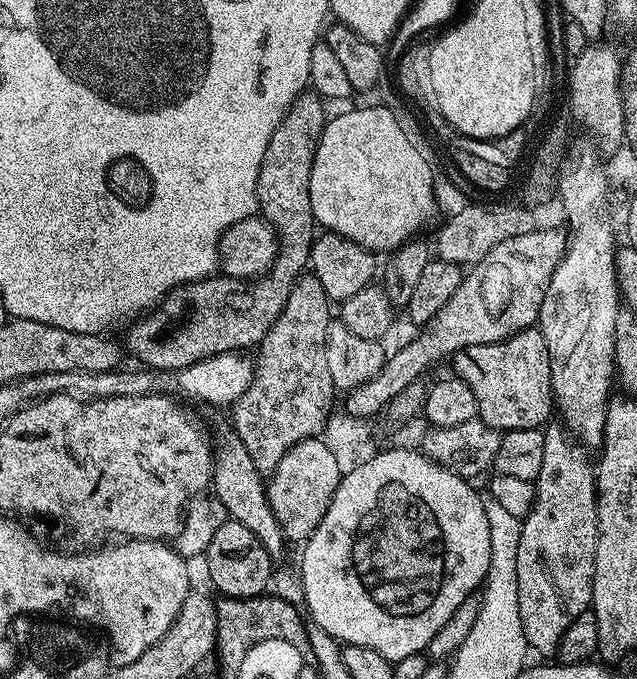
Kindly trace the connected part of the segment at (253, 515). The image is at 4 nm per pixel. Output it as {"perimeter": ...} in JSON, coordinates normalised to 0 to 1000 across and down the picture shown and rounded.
{"perimeter":[[[345,613],[336,614],[333,630],[334,638],[339,635],[345,641],[345,660],[342,654],[333,675],[330,719],[338,735],[349,739],[363,764],[380,769],[380,775],[386,775],[386,781],[392,781],[392,786],[399,786],[399,792],[411,798],[422,819],[438,822],[446,813],[449,797],[443,786],[443,775],[436,775],[436,763],[430,763],[421,738],[416,703],[405,692],[405,686],[399,686],[399,675],[392,675],[380,645],[374,645],[374,639],[353,614],[352,619]]]}

